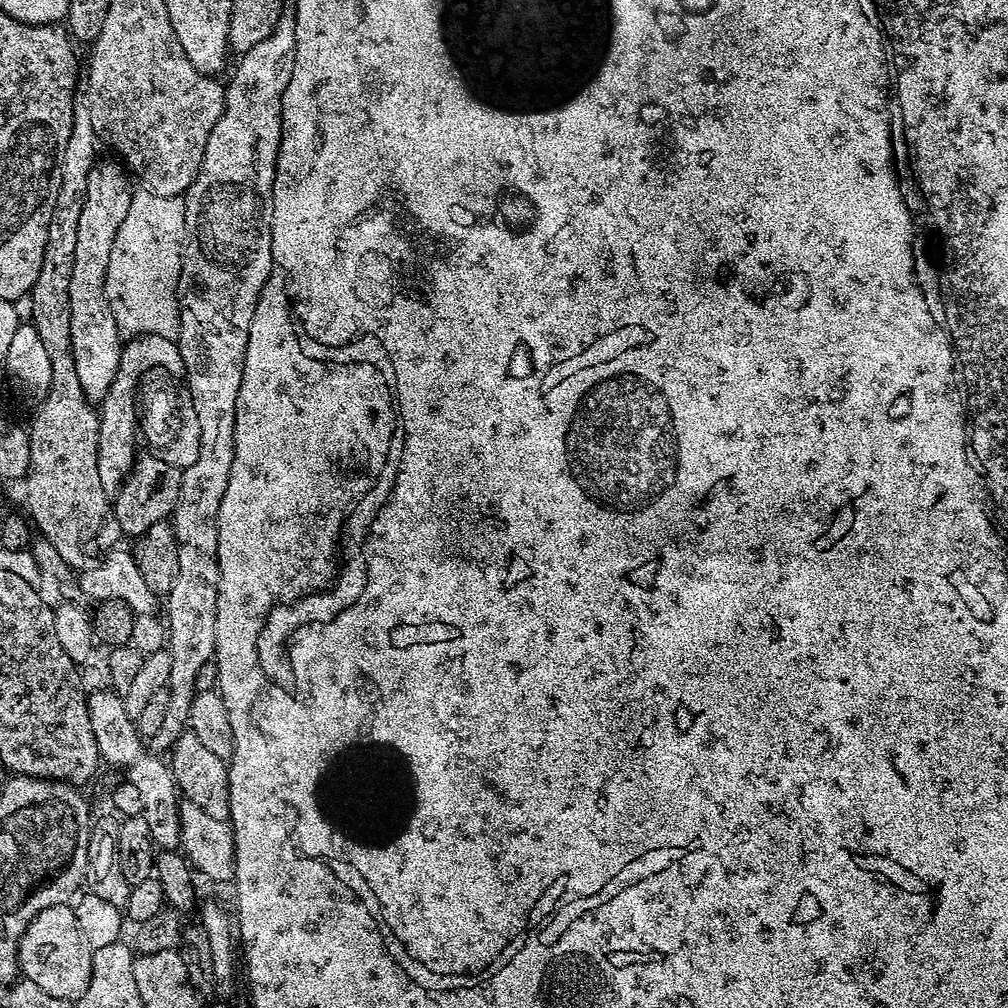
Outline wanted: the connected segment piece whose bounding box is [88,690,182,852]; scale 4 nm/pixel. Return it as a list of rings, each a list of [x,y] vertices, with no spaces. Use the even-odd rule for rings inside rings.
[[[115,691],[92,692],[88,697],[91,725],[94,726],[94,736],[98,738],[100,759],[105,765],[128,764],[127,783],[138,786],[142,793],[146,822],[150,825],[152,843],[157,849],[175,852],[181,847],[180,843],[180,806],[181,793],[172,775],[171,767],[164,764],[156,756],[151,756],[144,749],[145,741],[140,735],[137,721],[126,714],[123,699]]]

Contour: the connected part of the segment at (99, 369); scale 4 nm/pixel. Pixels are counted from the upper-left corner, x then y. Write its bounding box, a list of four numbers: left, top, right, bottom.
[70,159,134,402]

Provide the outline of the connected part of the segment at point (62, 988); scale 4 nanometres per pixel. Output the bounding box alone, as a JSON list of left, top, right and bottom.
[20,904,93,1002]

